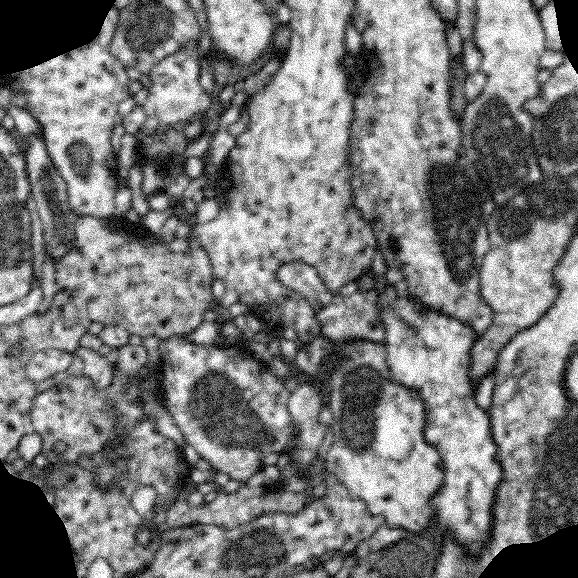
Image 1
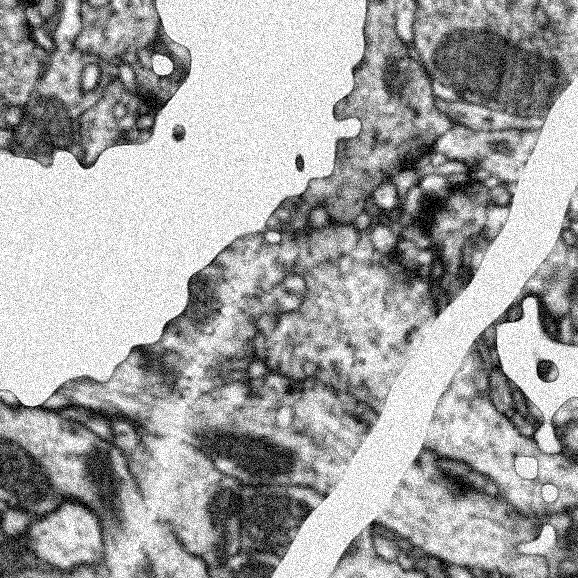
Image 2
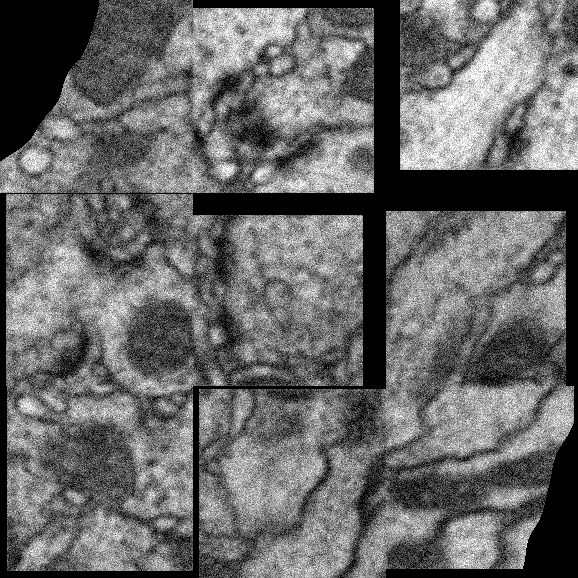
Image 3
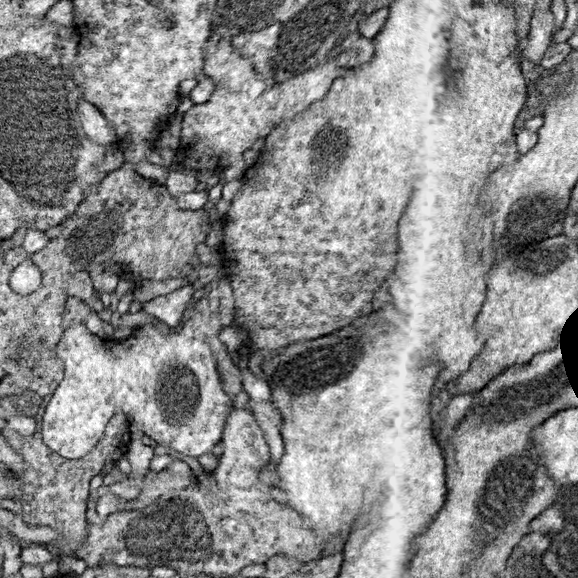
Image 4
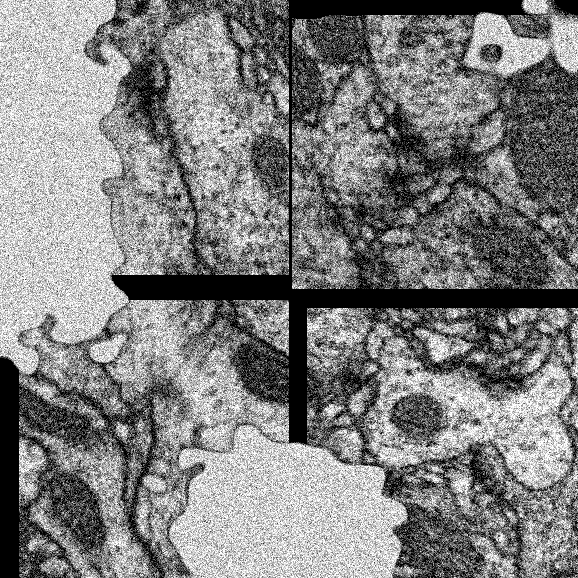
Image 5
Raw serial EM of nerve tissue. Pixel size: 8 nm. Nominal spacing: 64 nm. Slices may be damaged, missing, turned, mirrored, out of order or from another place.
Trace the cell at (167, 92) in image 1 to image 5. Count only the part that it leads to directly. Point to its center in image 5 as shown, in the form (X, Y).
(329, 74)

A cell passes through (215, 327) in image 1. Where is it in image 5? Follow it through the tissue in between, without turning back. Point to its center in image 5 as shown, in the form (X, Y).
(439, 348)

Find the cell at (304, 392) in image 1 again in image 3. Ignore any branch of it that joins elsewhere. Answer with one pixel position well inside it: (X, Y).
(168, 474)

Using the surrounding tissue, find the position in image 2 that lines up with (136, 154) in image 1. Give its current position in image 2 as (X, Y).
(470, 186)

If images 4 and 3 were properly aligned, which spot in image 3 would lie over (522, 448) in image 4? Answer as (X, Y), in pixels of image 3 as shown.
(432, 534)

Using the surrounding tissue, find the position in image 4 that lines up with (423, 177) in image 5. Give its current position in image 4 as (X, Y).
(158, 152)

